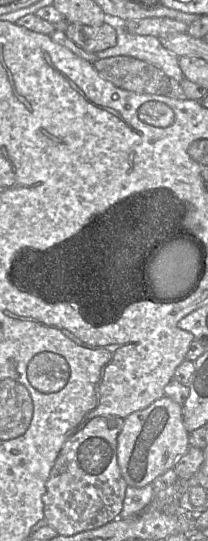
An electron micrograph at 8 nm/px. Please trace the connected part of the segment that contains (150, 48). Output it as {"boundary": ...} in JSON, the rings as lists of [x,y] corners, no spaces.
{"boundary":[[[116,22],[116,44],[96,53],[98,59],[114,56],[129,56],[161,69],[168,78],[179,83],[184,76],[178,64],[178,57],[165,49],[154,36],[133,35]]]}

